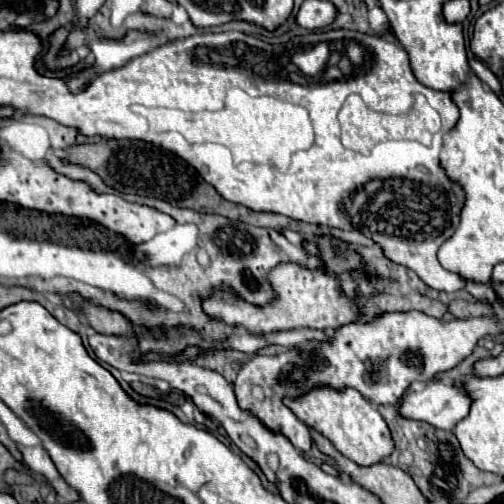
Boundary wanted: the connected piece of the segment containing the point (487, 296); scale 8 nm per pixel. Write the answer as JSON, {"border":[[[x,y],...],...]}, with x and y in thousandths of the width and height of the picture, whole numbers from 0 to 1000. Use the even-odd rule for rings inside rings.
{"border":[[[927,560],[923,575],[942,591],[942,595],[954,595],[954,599],[978,599],[982,591],[982,579],[974,571],[974,563],[946,563],[946,560]]]}

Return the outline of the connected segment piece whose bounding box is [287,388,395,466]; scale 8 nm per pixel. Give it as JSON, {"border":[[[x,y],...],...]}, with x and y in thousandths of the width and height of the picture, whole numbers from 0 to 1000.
{"border":[[[657,770],[617,774],[593,794],[569,794],[569,806],[585,813],[589,829],[605,837],[613,849],[641,861],[685,909],[700,913],[712,925],[740,925],[772,909],[784,893],[784,877],[776,853],[748,806],[728,798],[708,774],[688,770],[681,778],[665,778]]]}

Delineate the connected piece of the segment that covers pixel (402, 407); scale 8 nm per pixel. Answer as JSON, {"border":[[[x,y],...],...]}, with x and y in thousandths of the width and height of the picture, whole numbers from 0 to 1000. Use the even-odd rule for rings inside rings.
{"border":[[[847,758],[831,774],[815,774],[788,806],[792,821],[808,833],[835,833],[875,853],[899,853],[903,837],[919,833],[931,813],[927,782],[903,762],[879,766]]]}

